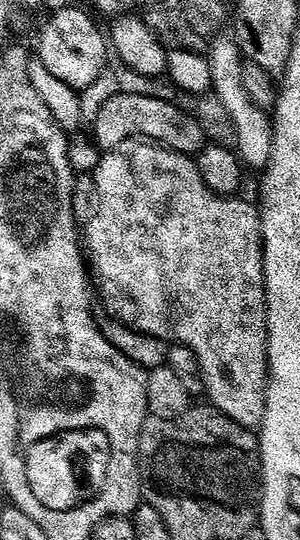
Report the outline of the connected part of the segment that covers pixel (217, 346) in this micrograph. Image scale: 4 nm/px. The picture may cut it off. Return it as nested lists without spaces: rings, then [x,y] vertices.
[[[140,139],[126,141],[116,147],[110,148],[102,156],[106,157],[98,163],[97,174],[93,177],[94,183],[97,184],[97,210],[89,221],[89,241],[87,237],[87,257],[91,262],[91,273],[95,278],[96,288],[97,285],[101,288],[104,312],[116,317],[124,325],[138,329],[140,333],[158,337],[166,343],[178,341],[179,344],[186,345],[197,356],[202,371],[213,377],[212,408],[227,415],[244,429],[256,430],[265,418],[265,392],[269,386],[269,304],[265,301],[265,236],[261,230],[260,208],[254,202],[252,205],[249,201],[241,201],[240,196],[215,195],[215,191],[211,191],[207,183],[203,183],[203,175],[199,175],[196,160],[184,157],[174,149]]]

